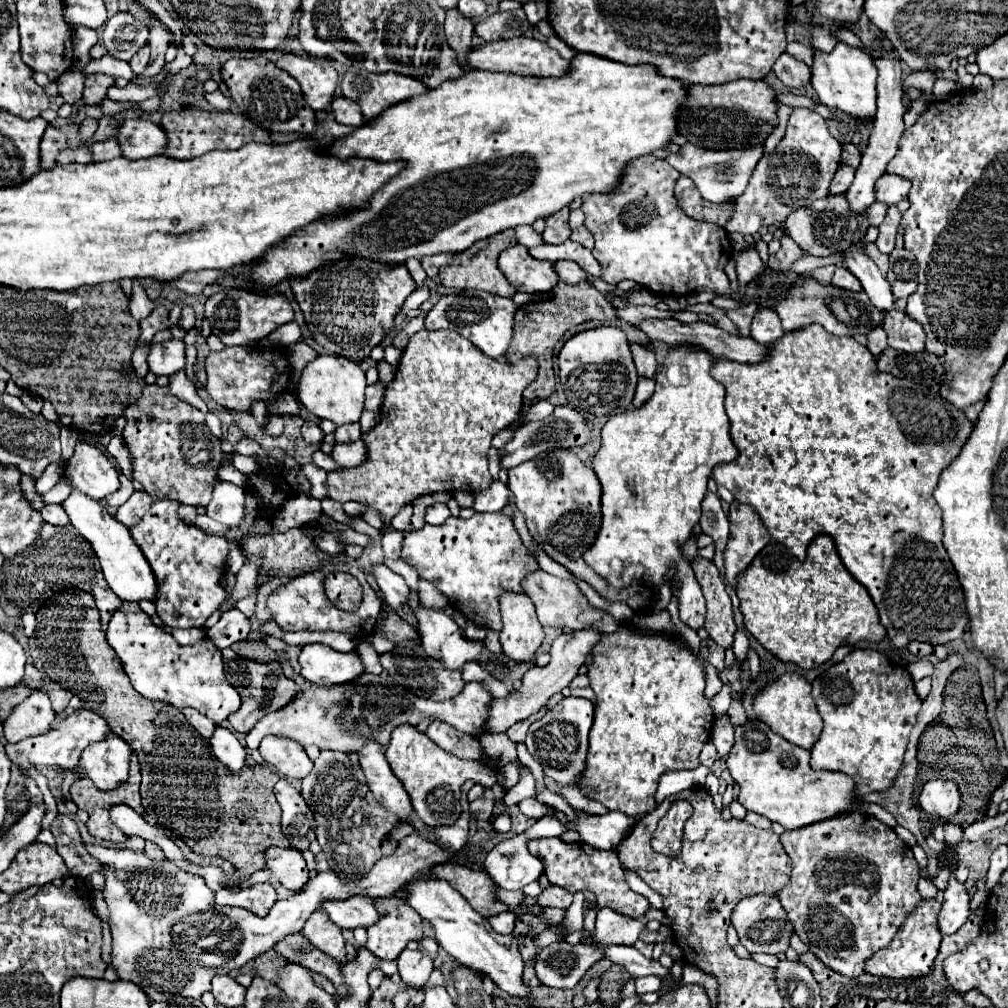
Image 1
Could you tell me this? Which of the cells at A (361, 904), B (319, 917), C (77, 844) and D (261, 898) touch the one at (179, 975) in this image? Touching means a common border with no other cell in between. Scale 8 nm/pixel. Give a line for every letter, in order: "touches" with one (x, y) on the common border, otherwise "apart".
A: touches (346, 897)
B: touches (308, 917)
C: touches (95, 858)
D: touches (250, 910)

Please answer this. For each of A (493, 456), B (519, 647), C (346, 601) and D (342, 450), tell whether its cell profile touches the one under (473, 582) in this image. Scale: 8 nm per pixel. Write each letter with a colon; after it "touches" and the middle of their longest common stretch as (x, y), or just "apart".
A: apart
B: touches (499, 603)
C: apart
D: apart

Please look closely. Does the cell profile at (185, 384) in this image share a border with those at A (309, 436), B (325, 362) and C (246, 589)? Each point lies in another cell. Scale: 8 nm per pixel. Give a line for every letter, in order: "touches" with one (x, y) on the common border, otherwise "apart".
A: apart
B: apart
C: apart

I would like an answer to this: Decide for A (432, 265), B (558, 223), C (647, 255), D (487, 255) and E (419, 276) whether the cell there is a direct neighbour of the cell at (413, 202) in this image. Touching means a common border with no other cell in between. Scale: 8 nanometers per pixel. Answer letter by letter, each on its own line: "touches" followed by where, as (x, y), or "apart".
A: touches (437, 253)
B: touches (556, 211)
C: touches (621, 179)
D: touches (496, 233)
E: touches (411, 257)

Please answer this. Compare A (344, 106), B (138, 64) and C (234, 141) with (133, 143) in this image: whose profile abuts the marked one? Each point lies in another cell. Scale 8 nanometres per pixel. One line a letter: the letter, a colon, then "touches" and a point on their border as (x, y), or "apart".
A: apart
B: apart
C: touches (166, 137)

